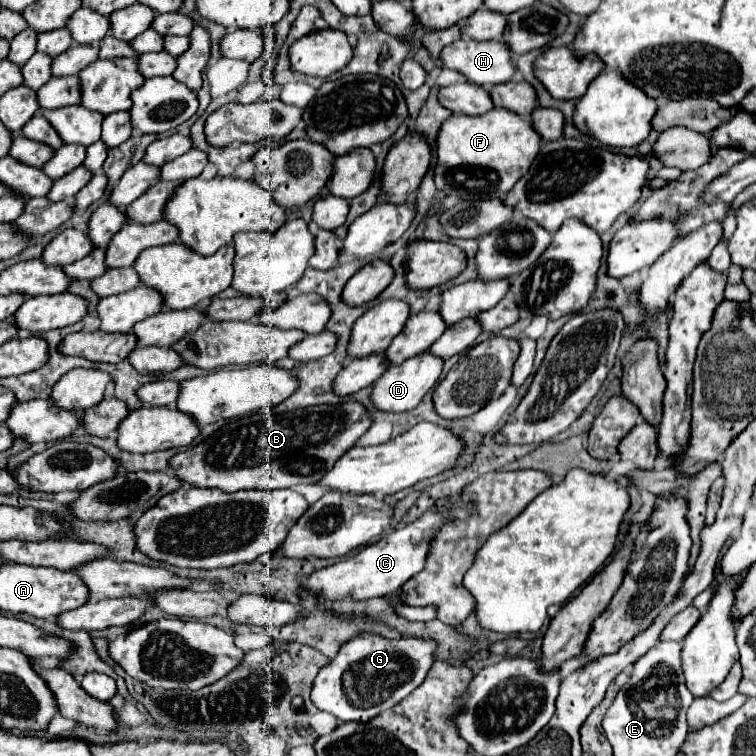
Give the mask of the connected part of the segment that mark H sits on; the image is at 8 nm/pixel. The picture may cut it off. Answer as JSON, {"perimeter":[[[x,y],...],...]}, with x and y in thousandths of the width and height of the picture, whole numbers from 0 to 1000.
{"perimeter":[[[611,49],[595,60],[590,60],[582,70],[582,89],[601,91],[616,102],[616,107],[632,110],[638,115],[651,115],[675,107],[683,89],[675,78],[675,67],[664,54],[627,54],[619,49]]]}

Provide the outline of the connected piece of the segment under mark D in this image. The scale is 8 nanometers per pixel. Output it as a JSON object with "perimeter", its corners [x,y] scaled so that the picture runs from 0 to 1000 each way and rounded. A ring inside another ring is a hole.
{"perimeter":[[[556,467],[540,478],[534,478],[532,483],[519,483],[508,491],[508,496],[492,509],[492,520],[489,520],[489,530],[495,533],[497,541],[511,544],[511,546],[534,546],[548,541],[558,525],[577,509],[582,493],[585,493],[585,483],[587,478],[563,467]]]}

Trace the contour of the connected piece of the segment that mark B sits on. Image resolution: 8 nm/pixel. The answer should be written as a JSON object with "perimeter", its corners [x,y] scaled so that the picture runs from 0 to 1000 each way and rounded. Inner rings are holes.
{"perimeter":[[[471,530],[405,538],[384,546],[347,541],[347,546],[331,546],[325,552],[302,557],[262,589],[254,589],[246,597],[233,599],[222,610],[222,615],[225,620],[230,620],[230,628],[241,639],[249,639],[254,644],[286,644],[299,652],[315,647],[376,647],[397,639],[421,639],[429,631],[429,626],[439,618],[439,612],[444,612],[489,567],[489,562],[489,549]]]}

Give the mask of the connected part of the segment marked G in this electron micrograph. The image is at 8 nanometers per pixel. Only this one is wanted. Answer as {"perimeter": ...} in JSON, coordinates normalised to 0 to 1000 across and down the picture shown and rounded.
{"perimeter":[[[468,840],[444,872],[423,885],[413,909],[413,930],[450,954],[481,956],[540,922],[563,896],[574,877],[577,851],[550,843],[508,845],[503,840]]]}

